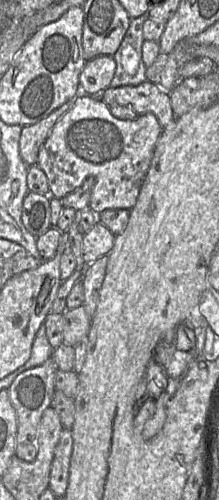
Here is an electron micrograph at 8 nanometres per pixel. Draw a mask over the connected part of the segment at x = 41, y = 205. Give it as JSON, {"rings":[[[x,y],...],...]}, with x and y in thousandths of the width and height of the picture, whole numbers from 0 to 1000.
{"rings":[[[128,382],[100,410],[100,448],[119,460],[174,474],[228,454],[228,400],[219,394]]]}

